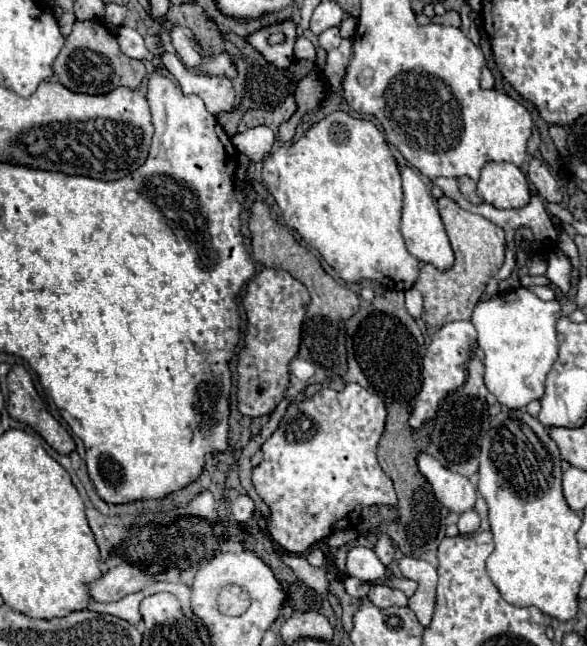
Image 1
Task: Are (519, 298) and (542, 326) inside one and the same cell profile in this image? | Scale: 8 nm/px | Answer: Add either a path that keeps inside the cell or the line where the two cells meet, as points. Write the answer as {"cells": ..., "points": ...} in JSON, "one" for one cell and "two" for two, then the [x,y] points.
{"cells":"one","points":[[527,313]]}

